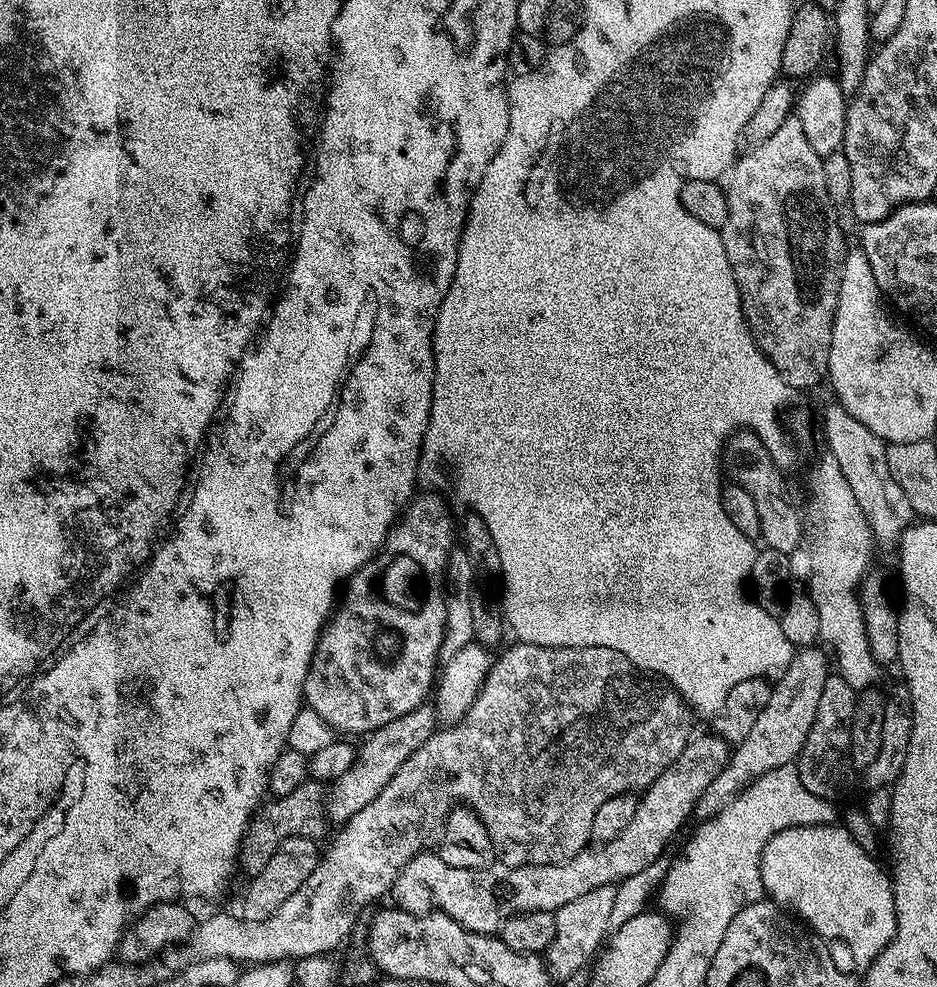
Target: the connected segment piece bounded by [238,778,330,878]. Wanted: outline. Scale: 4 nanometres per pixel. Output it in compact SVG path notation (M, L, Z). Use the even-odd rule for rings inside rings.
M309 778L302 786L298 786L298 790L269 799L256 809L252 821L248 823L248 831L244 833L244 843L240 846L239 871L245 872L245 877L248 878L257 876L266 867L266 862L270 862L270 854L274 854L274 850L278 850L278 846L282 846L286 838L305 836L320 842L324 835L329 835L328 828L330 829L330 821L326 811L325 785Z

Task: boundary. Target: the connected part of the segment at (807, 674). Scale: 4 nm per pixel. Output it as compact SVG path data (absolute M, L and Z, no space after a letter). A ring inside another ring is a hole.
M820 646L799 649L791 662L777 675L780 677L772 684L766 710L758 714L758 722L754 722L750 734L746 734L746 738L742 738L742 742L731 749L728 765L722 774L718 774L718 778L706 786L702 798L696 804L697 817L718 815L743 788L750 787L755 780L762 778L762 774L778 770L799 757L806 742L806 734L810 734L810 726L814 726L814 714L818 714L818 702L822 699L822 690L830 674L830 656L823 650Z

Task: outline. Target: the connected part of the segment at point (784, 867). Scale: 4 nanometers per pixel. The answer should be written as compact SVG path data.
M839 823L787 828L766 842L760 859L762 886L767 899L799 918L817 936L828 942L841 940L853 962L866 970L896 933L892 877L872 857Z

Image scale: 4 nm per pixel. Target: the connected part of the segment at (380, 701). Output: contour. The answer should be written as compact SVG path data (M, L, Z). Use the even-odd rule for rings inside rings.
M424 499L419 502L413 501L401 511L397 521L393 524L391 531L388 532L388 538L384 541L383 548L376 553L373 559L365 562L363 566L355 572L353 576L348 577L342 588L342 595L335 605L334 611L328 618L320 637L316 643L316 652L312 656L312 661L306 674L304 683L303 703L309 708L318 710L322 718L332 728L333 733L343 734L348 738L356 738L356 735L367 734L378 730L378 726L386 726L386 722L394 722L394 718L402 718L402 714L410 714L417 706L425 703L429 699L430 693L434 688L434 681L438 676L438 660L436 664L436 655L441 655L444 647L444 633L447 632L446 618L448 617L448 606L445 593L440 593L440 575L443 577L448 570L448 556L451 554L454 545L457 543L458 536L448 525L448 517L445 516L444 508L435 499Z

